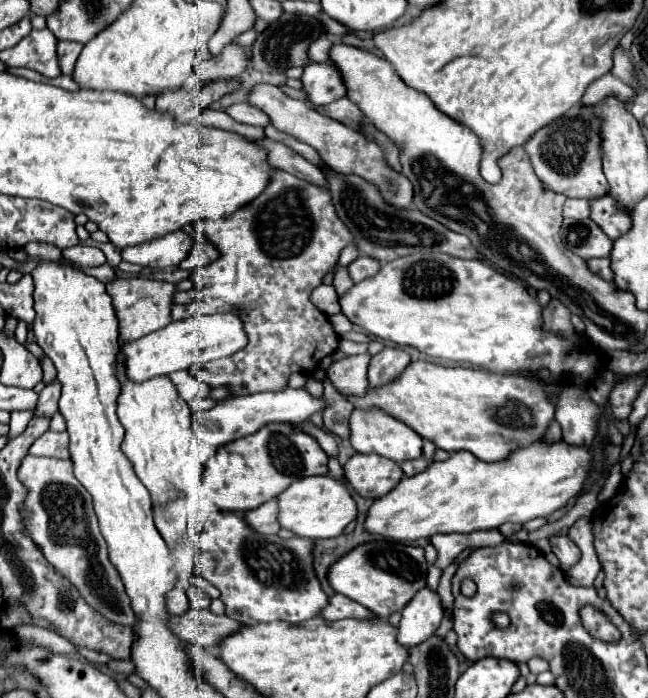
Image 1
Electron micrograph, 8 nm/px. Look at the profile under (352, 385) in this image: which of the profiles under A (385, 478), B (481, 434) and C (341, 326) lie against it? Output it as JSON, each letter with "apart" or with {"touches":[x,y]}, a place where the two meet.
{"A":"apart","B":{"touches":[361,396]},"C":"apart"}

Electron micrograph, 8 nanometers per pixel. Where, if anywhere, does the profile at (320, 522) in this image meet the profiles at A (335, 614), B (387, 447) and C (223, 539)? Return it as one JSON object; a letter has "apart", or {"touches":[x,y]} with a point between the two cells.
{"A":"apart","B":"apart","C":{"touches":[305,536]}}

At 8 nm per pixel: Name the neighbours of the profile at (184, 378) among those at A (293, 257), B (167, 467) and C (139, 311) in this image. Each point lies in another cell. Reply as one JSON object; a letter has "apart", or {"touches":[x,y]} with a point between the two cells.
{"A":{"touches":[198,379]},"B":{"touches":[175,390]},"C":"apart"}

